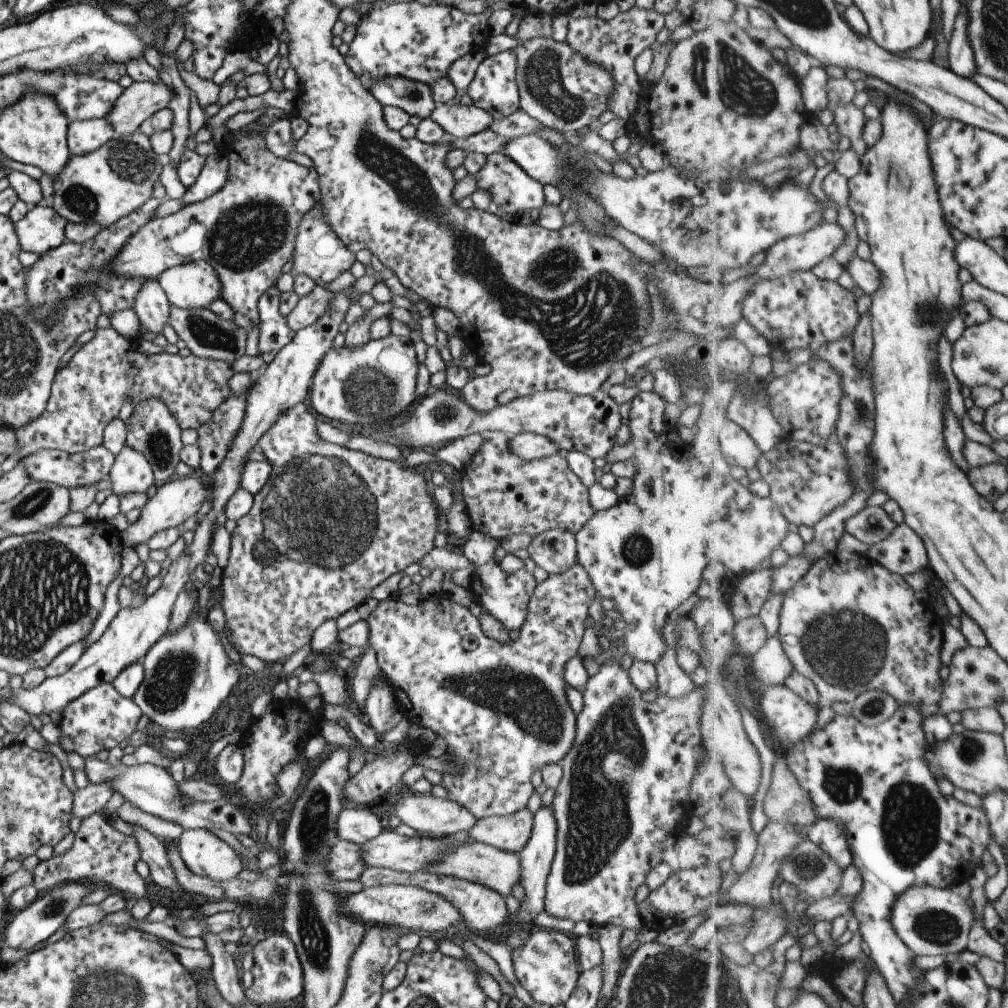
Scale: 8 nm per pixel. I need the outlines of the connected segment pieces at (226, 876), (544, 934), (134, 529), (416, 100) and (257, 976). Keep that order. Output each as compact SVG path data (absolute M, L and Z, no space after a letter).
M205 829L184 831L177 850L190 872L216 882L236 879L244 869L238 853Z
M536 929L530 930L530 936L527 942L520 948L512 951L512 963L514 964L514 973L522 988L530 994L536 1004L547 1004L555 1006L565 1004L576 989L580 972L578 972L577 949L575 948L576 939L570 934Z
M198 475L180 477L178 480L168 481L163 486L160 486L156 494L141 509L142 513L139 520L120 534L123 540L123 547L135 549L142 543L146 544L154 534L177 527L190 517L196 515L201 510L202 504L205 501L208 502L206 499L208 489L206 488L206 484L201 482Z
M383 77L380 79L374 79L379 80L373 83L369 87L369 92L380 102L380 105L384 108L387 105L391 105L397 108L400 108L401 110L404 110L408 115L415 115L420 117L422 120L426 120L427 118L430 118L432 115L432 112L437 108L437 105L434 103L433 95L431 94L431 88L430 86L426 85L425 83L415 82L409 79L404 79L403 77Z
M284 934L267 936L261 942L254 942L254 967L251 969L253 984L244 990L245 996L256 1005L273 1002L292 1002L303 994L303 971L292 940Z

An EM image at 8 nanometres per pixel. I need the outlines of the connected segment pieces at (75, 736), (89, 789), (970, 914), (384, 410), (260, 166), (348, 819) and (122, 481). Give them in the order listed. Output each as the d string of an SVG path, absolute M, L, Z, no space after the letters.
M103 683L80 699L74 700L64 711L60 720L62 728L61 747L65 752L76 752L83 758L94 757L103 750L110 751L130 737L142 717L140 708L132 699L120 696L111 683Z
M90 783L86 788L74 792L72 814L81 820L90 817L104 808L114 793L109 783Z
M969 882L961 883L956 887L937 888L931 885L921 885L910 888L902 893L893 907L893 926L899 937L904 938L917 956L948 956L958 954L969 949L971 933L975 926L976 916L972 903L972 886Z
M389 334L356 349L332 348L314 374L310 402L327 419L363 424L365 429L378 428L415 400L418 368L414 344L404 336Z
M268 107L266 114L260 119L234 132L235 140L224 145L222 150L229 160L229 174L221 190L207 200L185 205L171 216L150 220L130 238L117 258L114 258L111 271L114 268L117 275L124 277L160 280L160 275L170 268L203 259L218 274L222 282L221 298L234 311L232 320L237 326L247 334L254 324L260 326L258 300L268 288L276 286L284 264L293 256L299 223L321 196L319 177L313 167L305 168L296 162L277 158L265 146L263 130L284 116L284 111Z
M369 806L344 807L337 820L338 840L349 841L358 845L377 838L382 832L382 822L372 814Z
M125 447L111 466L109 493L120 498L130 493L146 493L155 484L148 460L136 450Z

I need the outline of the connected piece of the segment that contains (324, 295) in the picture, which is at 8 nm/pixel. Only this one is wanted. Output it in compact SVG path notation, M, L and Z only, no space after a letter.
M316 285L307 296L300 297L296 307L286 317L287 326L296 333L314 324L329 308L329 303L337 294L326 291L321 285Z

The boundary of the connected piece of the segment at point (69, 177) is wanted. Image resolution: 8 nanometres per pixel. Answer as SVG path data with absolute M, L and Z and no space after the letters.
M141 131L122 137L116 136L95 152L85 156L71 156L66 169L54 180L52 209L68 223L109 228L112 224L118 223L118 220L138 211L153 197L154 184L159 182L164 163L165 159L152 149L150 138Z

